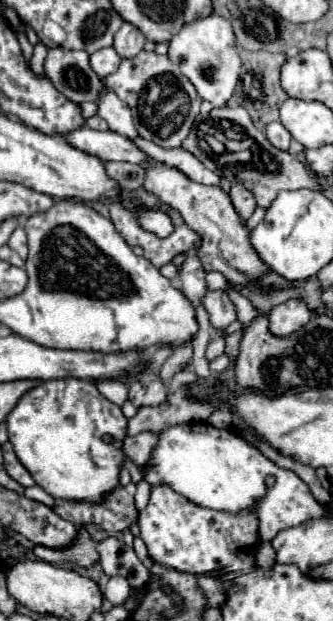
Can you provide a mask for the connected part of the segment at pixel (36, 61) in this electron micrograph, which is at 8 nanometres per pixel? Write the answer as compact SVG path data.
M39 42L35 45L32 58L30 59L31 70L38 76L44 75L44 60L47 56L47 47Z

